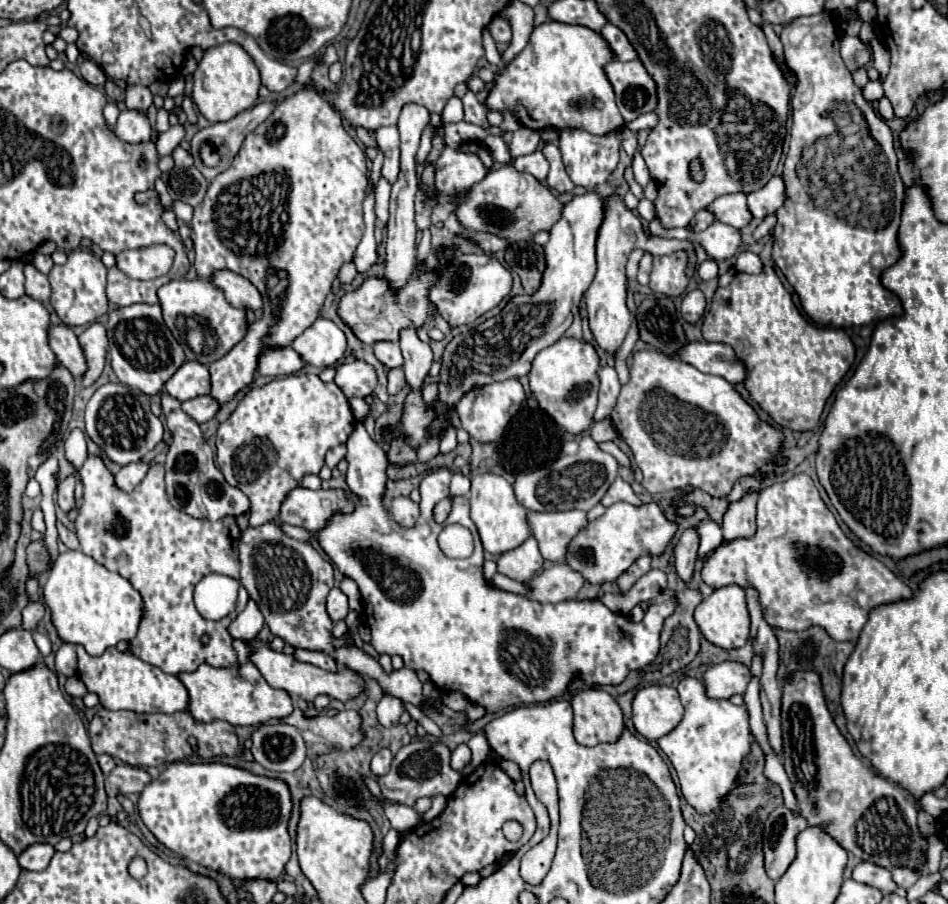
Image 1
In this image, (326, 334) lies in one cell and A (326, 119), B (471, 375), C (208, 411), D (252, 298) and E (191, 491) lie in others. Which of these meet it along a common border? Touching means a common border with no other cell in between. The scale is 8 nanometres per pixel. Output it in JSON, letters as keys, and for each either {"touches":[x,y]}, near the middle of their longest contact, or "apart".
{"A":{"touches":[304,329]},"B":"apart","C":"apart","D":"apart","E":"apart"}

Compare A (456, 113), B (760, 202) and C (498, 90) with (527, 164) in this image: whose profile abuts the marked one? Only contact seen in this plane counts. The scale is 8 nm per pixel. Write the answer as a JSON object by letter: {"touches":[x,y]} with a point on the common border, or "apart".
{"A":"apart","B":"apart","C":"apart"}

